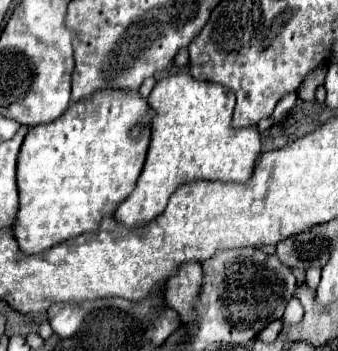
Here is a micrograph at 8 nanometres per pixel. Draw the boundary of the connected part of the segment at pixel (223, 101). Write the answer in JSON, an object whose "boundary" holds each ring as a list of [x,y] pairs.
{"boundary":[[[178,72],[158,80],[148,96],[154,118],[146,162],[134,192],[116,208],[114,218],[126,226],[144,226],[164,212],[168,198],[186,182],[248,182],[256,158],[262,152],[260,136],[256,126],[230,126],[234,102],[236,96],[228,88],[214,82],[198,82],[188,72]]]}

